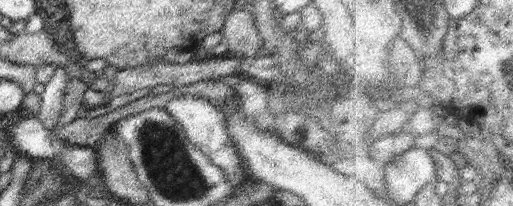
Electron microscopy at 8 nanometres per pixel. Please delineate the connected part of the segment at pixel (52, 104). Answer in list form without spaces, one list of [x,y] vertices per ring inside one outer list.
[[[56,67],[54,77],[45,84],[45,90],[41,94],[42,103],[37,117],[44,126],[50,129],[54,128],[54,125],[58,123],[58,117],[67,108],[64,90],[70,78],[71,76],[63,67]]]

